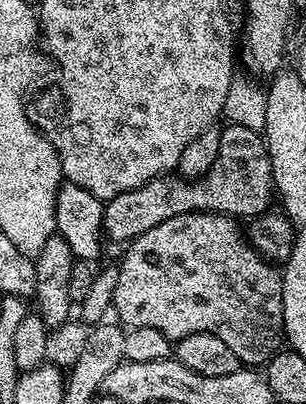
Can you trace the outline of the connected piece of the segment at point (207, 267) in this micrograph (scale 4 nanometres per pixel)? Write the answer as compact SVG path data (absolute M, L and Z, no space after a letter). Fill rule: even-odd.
M195 210L192 214L174 216L170 220L162 220L158 228L150 228L150 232L142 232L133 242L127 243L124 259L118 262L118 285L114 288L114 300L111 309L121 323L128 328L158 328L162 336L173 340L179 340L186 336L194 336L194 332L210 332L210 336L218 336L234 356L245 367L260 368L272 359L273 354L279 354L285 345L284 337L284 301L282 300L282 288L284 287L284 275L273 263L263 258L248 242L241 223L235 218L229 218L227 214L208 214L205 210Z

